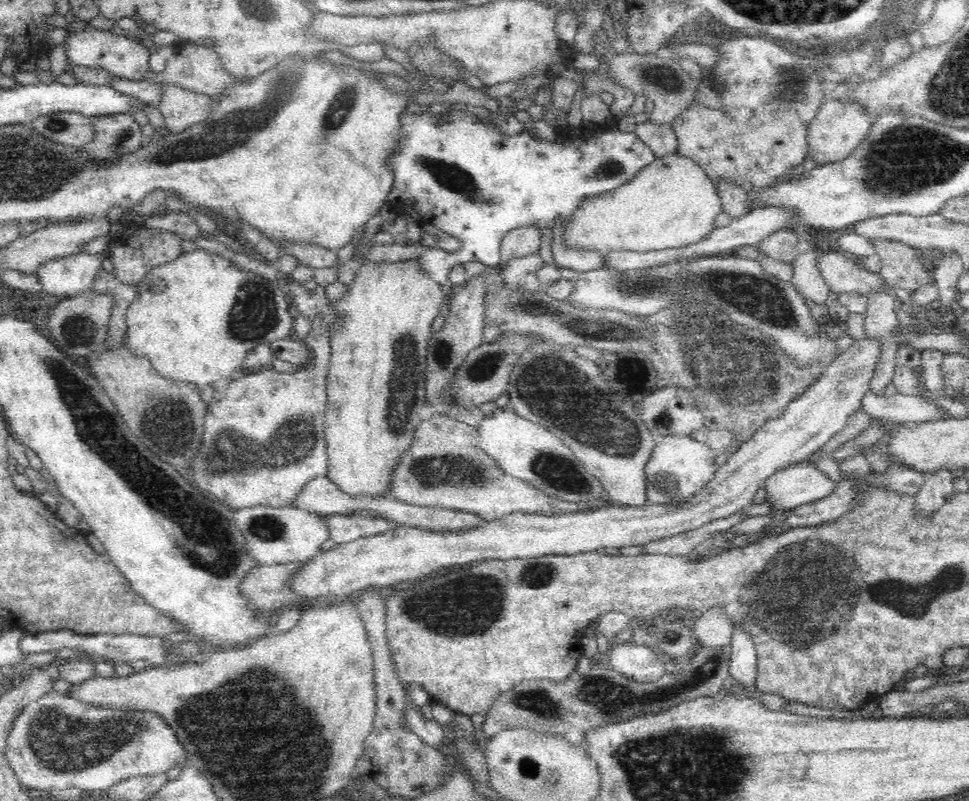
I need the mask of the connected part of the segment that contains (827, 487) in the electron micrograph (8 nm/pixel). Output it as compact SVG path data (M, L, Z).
M800 462L770 476L762 489L767 490L766 502L772 503L773 508L778 508L778 510L786 508L792 511L800 506L826 499L835 492L838 484L838 481L830 479L826 473L818 470L814 465Z

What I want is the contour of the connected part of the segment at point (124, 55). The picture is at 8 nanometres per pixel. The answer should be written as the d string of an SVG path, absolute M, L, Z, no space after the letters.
M89 26L87 29L74 32L63 43L67 62L84 67L102 67L108 73L125 80L142 81L147 78L148 72L151 71L149 50L144 48L139 41L126 38L125 35L118 36L114 32L96 29Z

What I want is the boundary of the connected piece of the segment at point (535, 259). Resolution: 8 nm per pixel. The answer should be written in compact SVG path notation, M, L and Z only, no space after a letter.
M538 253L509 260L506 265L502 267L501 272L505 286L507 286L510 291L524 289L524 291L528 291L528 293L534 293L541 289L547 292L536 276L537 270L543 264L544 262Z

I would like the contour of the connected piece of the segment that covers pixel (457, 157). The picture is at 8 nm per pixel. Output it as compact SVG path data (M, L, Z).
M464 106L446 115L451 117L450 121L442 119L438 114L423 113L415 108L404 113L401 116L403 137L400 150L385 164L394 177L391 199L398 216L404 214L408 206L413 206L421 220L428 220L444 234L455 236L461 243L461 248L454 252L430 247L417 260L419 269L428 278L441 284L446 301L457 292L448 276L454 266L478 261L489 269L496 268L500 264L500 242L510 230L534 225L541 233L542 228L552 228L558 220L565 227L571 214L586 197L613 191L657 160L654 152L640 140L635 131L620 131L617 118L614 117L600 125L582 121L573 130L566 132L564 128L558 128L555 140L549 142L536 135L532 137L525 130L514 136L504 136L490 125L485 126L482 121L477 121L480 115L481 119L485 119L484 114Z

